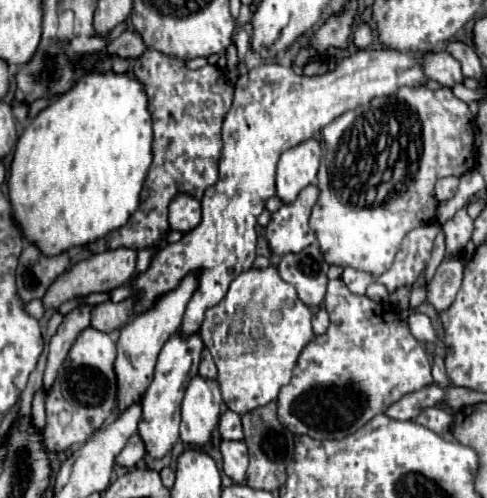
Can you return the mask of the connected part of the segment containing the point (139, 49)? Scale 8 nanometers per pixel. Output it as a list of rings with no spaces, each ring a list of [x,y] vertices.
[[[126,29],[120,37],[116,37],[110,45],[108,45],[108,53],[124,57],[124,59],[136,59],[144,53],[144,41],[140,37],[140,33]]]

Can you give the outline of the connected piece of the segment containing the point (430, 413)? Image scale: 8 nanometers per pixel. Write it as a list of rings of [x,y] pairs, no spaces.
[[[424,409],[418,417],[416,417],[416,423],[436,431],[436,433],[442,433],[442,431],[448,431],[452,427],[452,415],[442,411],[442,409]]]

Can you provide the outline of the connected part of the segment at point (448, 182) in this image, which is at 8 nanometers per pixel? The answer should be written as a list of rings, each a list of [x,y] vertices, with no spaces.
[[[442,177],[436,183],[436,197],[438,197],[438,201],[452,199],[456,189],[458,189],[458,177]]]

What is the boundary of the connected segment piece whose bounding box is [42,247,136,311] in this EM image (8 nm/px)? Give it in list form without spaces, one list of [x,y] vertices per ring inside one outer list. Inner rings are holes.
[[[114,249],[114,251],[106,251],[106,253],[98,253],[92,255],[88,259],[78,261],[74,267],[70,267],[66,273],[62,273],[46,291],[46,295],[42,297],[42,303],[46,309],[56,311],[64,301],[70,301],[74,297],[80,295],[88,295],[88,293],[98,293],[98,291],[112,291],[116,287],[120,287],[124,281],[128,281],[134,275],[134,265],[136,265],[136,251],[134,249]]]

